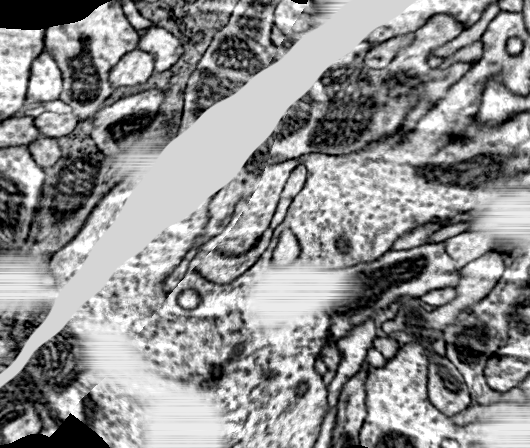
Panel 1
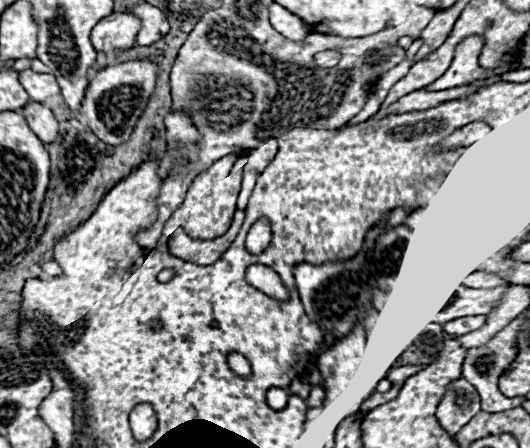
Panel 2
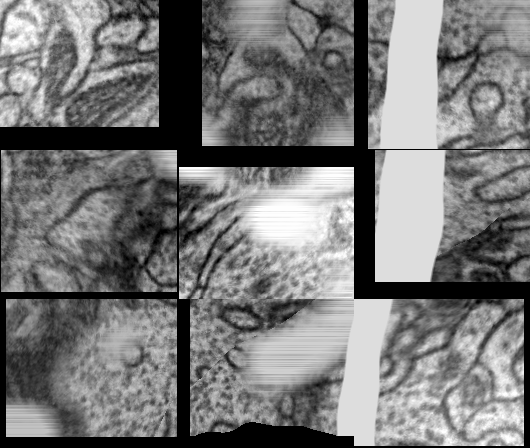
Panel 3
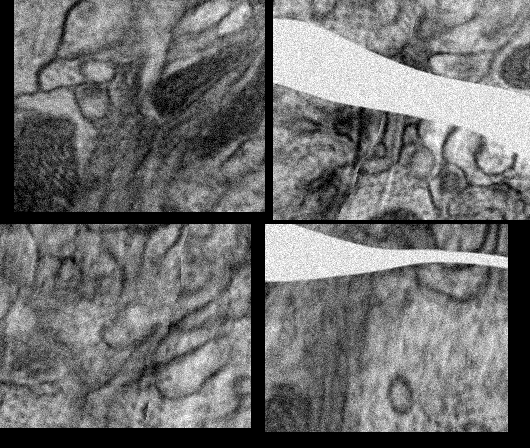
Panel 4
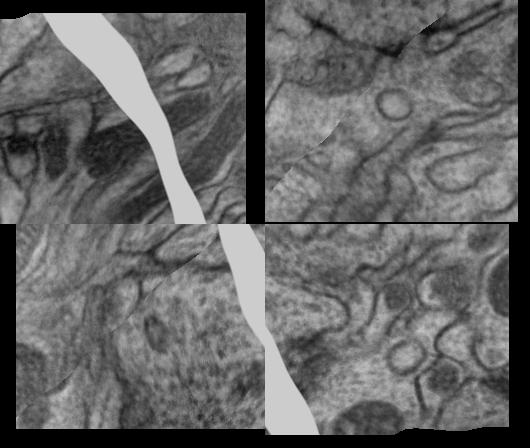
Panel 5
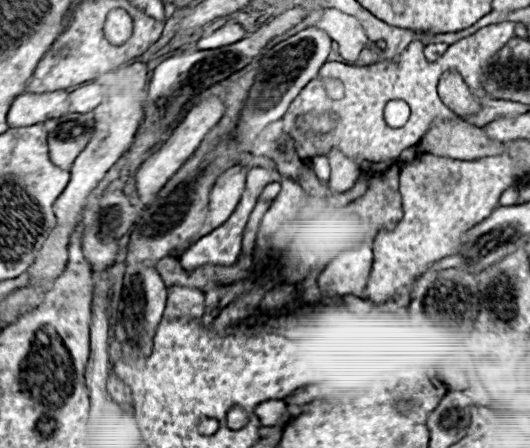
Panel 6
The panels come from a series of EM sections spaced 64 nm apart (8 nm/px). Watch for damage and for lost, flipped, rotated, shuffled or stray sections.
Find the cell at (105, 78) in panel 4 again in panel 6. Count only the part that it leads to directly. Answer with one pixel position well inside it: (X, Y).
(88, 98)

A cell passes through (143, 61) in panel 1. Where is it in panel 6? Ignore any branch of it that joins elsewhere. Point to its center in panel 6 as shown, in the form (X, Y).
(214, 8)

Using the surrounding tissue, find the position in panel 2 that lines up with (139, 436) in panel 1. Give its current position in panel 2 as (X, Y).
(111, 407)

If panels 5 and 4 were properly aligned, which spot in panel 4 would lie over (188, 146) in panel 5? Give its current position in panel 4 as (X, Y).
(229, 93)

